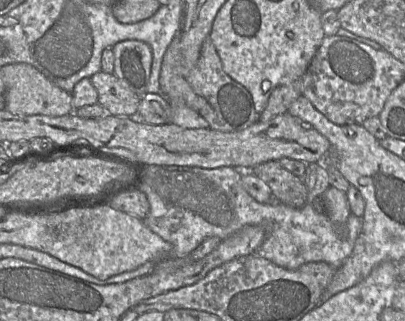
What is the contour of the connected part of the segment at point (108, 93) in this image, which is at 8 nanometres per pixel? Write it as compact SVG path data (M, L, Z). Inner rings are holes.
M97 72L90 77L97 91L97 103L113 116L132 116L138 110L141 97L125 87L114 73Z

